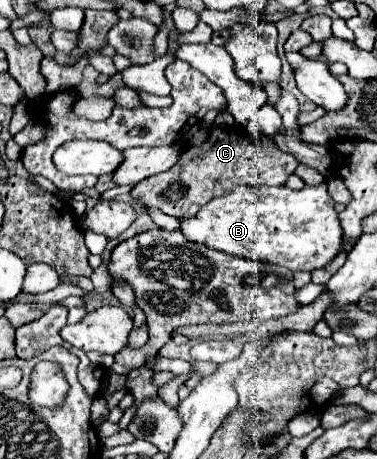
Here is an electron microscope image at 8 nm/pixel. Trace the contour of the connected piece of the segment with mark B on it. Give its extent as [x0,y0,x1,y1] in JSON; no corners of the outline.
[179,183,343,271]

